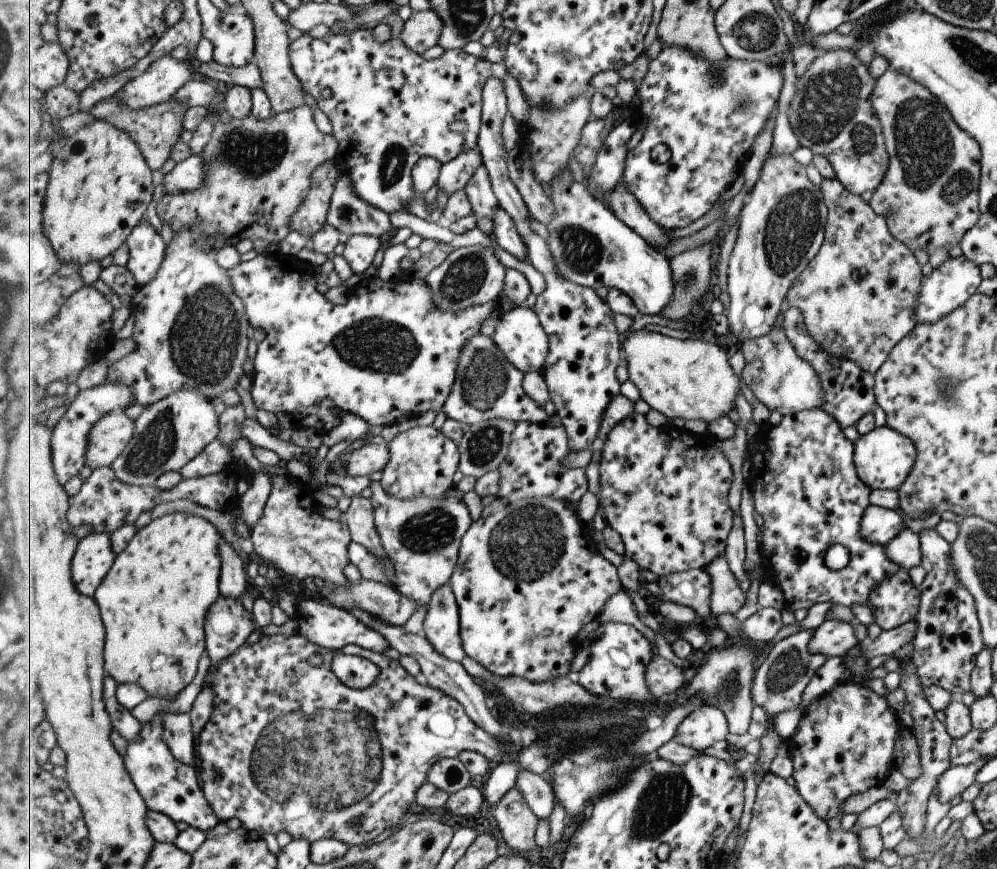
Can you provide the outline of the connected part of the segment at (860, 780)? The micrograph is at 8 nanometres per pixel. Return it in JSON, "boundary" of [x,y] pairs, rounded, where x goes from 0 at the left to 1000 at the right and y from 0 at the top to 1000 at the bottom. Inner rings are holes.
{"boundary":[[[856,783],[838,787],[808,812],[795,847],[788,856],[794,877],[793,893],[797,909],[822,942],[827,946],[837,942],[852,916],[867,913],[870,908],[886,901],[891,887],[896,884],[897,852],[903,839],[900,823],[890,812],[887,802]]]}

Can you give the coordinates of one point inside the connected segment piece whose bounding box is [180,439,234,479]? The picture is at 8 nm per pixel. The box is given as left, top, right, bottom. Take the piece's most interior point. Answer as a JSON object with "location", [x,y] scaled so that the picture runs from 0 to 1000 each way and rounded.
{"location":[217,526]}

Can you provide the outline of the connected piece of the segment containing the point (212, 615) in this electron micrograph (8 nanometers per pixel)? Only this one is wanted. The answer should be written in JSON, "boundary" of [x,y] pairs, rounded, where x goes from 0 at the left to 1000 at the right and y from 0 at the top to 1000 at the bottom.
{"boundary":[[[220,687],[212,697],[207,717],[208,750],[214,766],[218,766],[224,758],[227,759],[231,753],[240,747],[246,736],[256,727],[256,724],[259,723],[255,705],[249,703],[242,688]]]}

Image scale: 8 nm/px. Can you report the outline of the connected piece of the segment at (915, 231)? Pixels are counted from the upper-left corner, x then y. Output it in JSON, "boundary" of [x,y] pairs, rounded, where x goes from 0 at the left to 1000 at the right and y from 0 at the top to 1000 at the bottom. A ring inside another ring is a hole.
{"boundary":[[[888,77],[875,101],[873,114],[887,159],[891,190],[885,208],[874,222],[871,236],[888,252],[894,272],[912,288],[922,285],[933,293],[938,285],[950,289],[958,285],[982,251],[982,168],[954,138],[950,125],[930,101],[905,83]]]}

